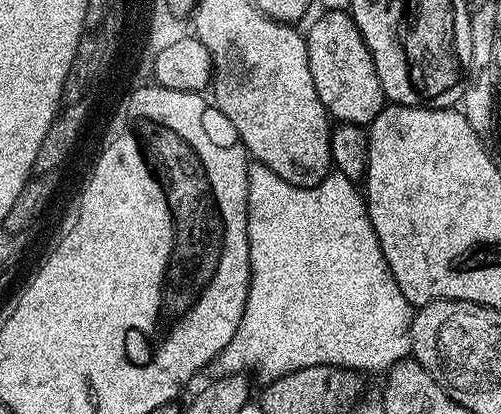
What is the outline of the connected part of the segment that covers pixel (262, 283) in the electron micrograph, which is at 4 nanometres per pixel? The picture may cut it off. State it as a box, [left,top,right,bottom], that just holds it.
[211,162,415,385]

